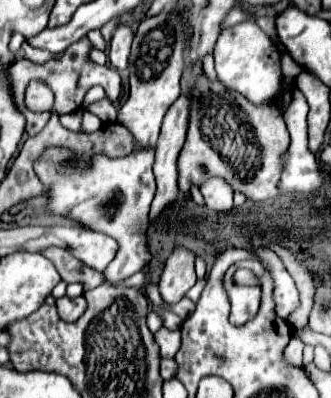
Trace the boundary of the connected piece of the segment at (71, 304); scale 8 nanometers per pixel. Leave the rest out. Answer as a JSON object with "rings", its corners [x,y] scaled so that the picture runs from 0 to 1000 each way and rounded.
{"rings":[[[251,741],[227,751],[208,751],[208,746],[172,751],[172,781],[190,807],[233,807],[257,786],[257,776],[263,776],[263,756]]]}

